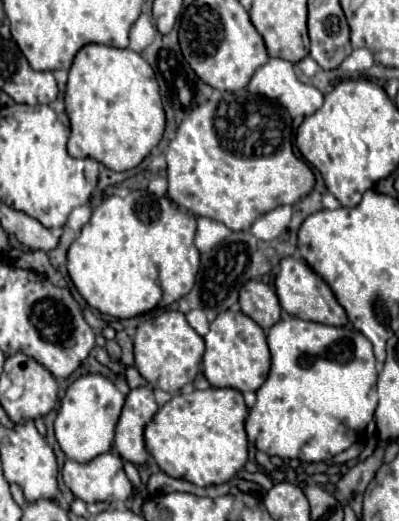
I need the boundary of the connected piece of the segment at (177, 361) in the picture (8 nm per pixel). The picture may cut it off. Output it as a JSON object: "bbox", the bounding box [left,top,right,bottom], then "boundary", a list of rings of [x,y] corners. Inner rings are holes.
{"bbox":[134,310,204,392],"boundary":[[[164,310],[158,316],[142,322],[134,336],[134,362],[138,372],[164,392],[178,392],[186,384],[194,382],[204,354],[202,336],[186,322],[182,312]]]}

